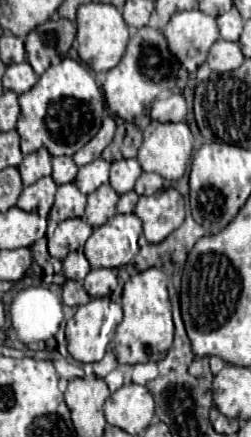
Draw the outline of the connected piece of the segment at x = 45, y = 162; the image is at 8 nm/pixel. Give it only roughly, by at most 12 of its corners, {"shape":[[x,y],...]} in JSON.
{"shape":[[47,149],[25,155],[19,173],[25,187],[51,175]]}

